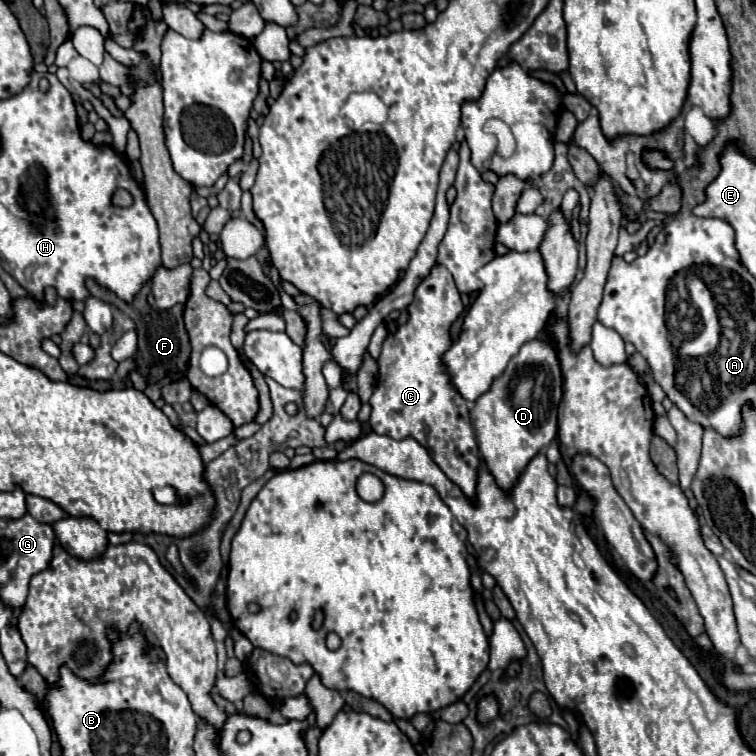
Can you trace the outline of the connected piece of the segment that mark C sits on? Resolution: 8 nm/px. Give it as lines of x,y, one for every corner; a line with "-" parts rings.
434,264
430,274
418,284
412,304
408,304
408,322
388,334
378,358
378,386
370,398
370,426
376,434
386,434
394,440
406,436
416,438
442,468
442,472
462,488
468,498
474,498
476,472
480,452
468,402
450,386
450,378
442,364
442,354
450,348
450,326
462,314
464,304
452,280
452,274

